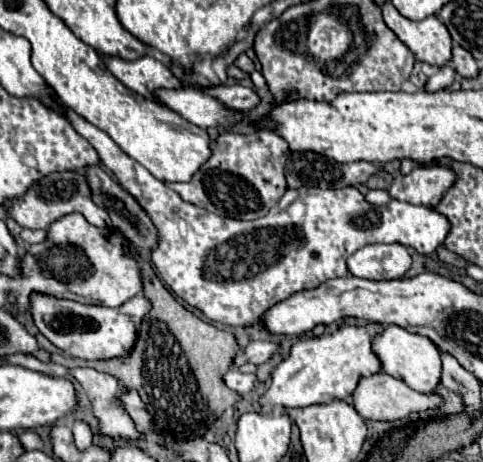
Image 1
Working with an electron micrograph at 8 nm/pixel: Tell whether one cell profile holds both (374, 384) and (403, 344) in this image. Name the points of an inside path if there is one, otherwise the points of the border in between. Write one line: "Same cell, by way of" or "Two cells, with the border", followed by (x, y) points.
Two cells, with the border (382, 372), (404, 381), (411, 389), (419, 391), (419, 393), (430, 394)

